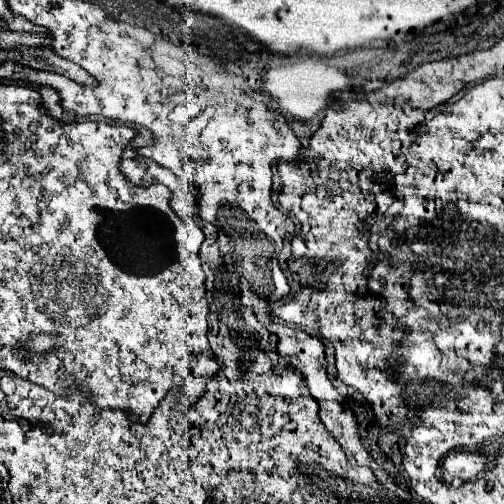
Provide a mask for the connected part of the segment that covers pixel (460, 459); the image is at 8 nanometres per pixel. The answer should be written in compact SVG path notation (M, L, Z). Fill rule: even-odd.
M455 452L449 454L441 464L441 478L446 483L450 483L453 478L459 478L464 482L472 481L477 473L483 469L485 463L488 463L487 452Z

